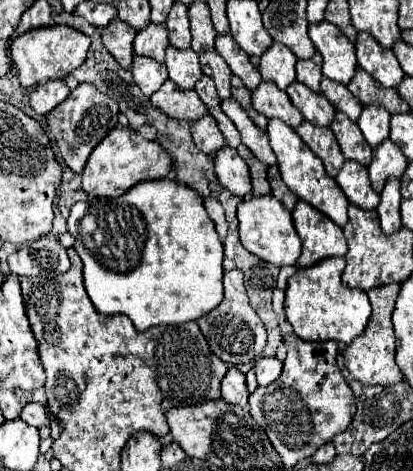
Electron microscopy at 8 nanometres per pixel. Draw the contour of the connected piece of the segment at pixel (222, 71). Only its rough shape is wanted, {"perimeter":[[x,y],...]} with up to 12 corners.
{"perimeter":[[212,50],[200,54],[206,76],[216,82],[218,96],[228,100],[232,70]]}

